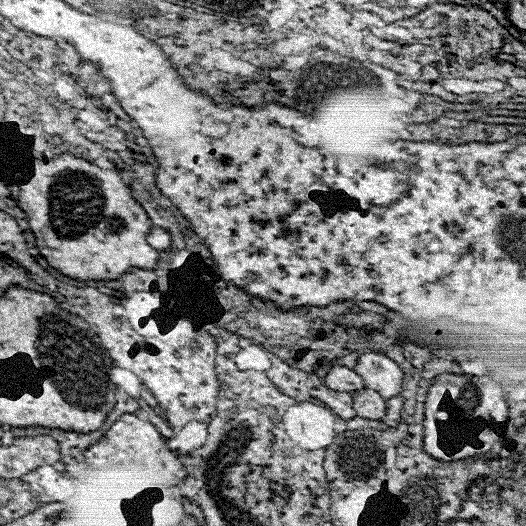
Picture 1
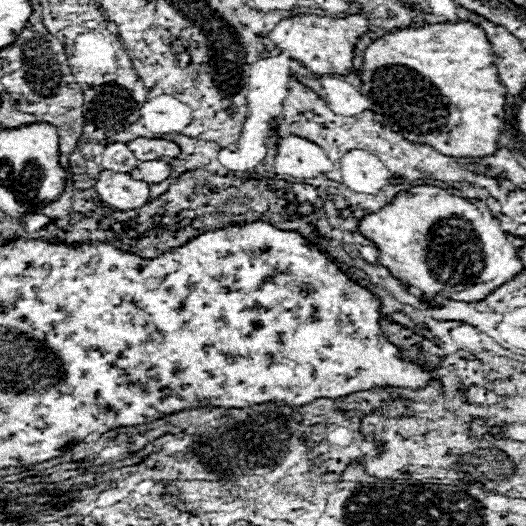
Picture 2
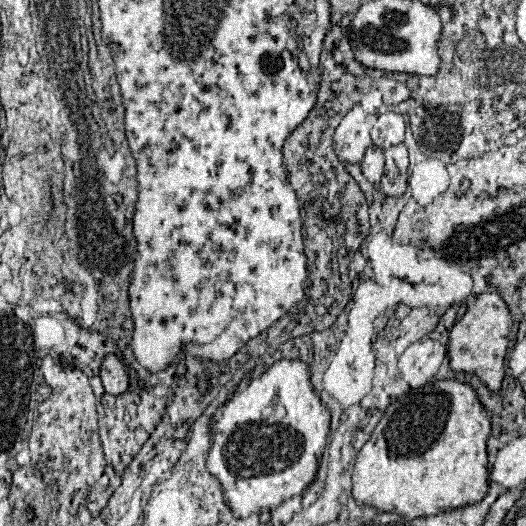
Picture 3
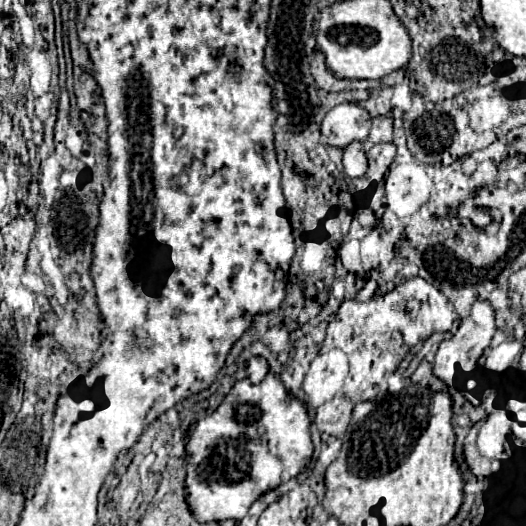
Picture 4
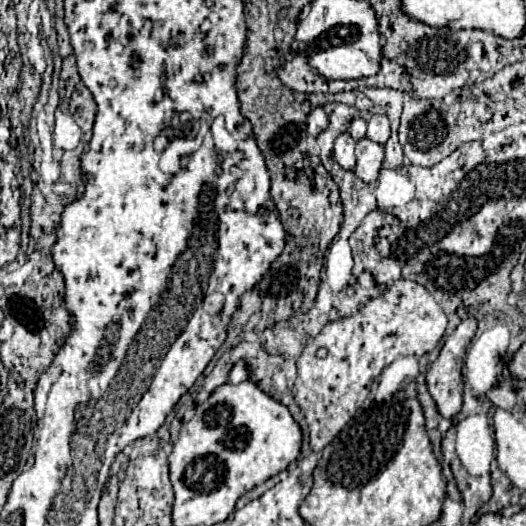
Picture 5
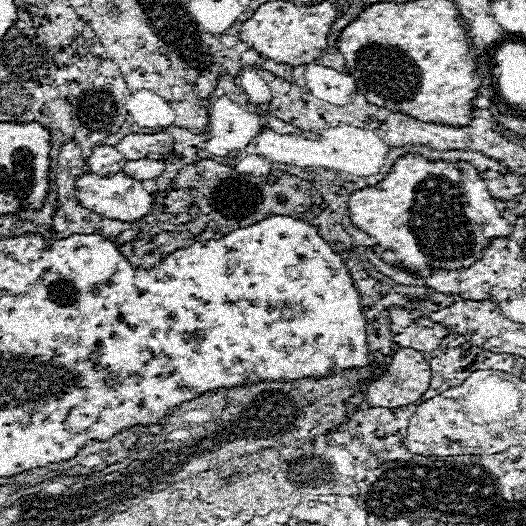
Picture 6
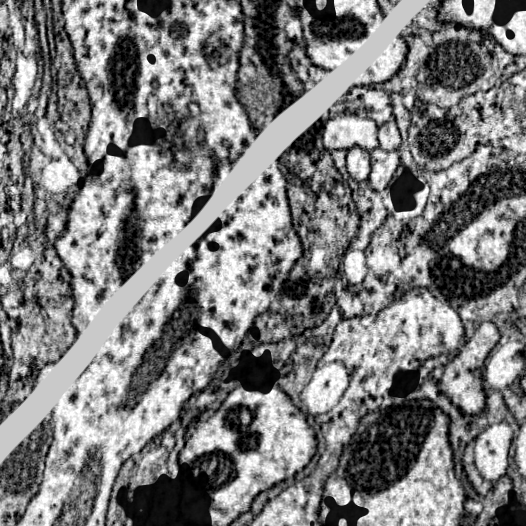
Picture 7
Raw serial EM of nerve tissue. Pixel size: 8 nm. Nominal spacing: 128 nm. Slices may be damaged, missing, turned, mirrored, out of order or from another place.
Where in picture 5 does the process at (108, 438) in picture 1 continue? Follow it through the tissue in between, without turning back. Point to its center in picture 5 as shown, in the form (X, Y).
(445, 384)

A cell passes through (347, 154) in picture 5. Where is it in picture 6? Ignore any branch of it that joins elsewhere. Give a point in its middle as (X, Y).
(141, 169)

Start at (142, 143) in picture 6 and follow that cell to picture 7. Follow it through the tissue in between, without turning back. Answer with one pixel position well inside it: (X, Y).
(385, 165)

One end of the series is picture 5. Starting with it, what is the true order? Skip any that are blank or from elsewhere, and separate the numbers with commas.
5, 7, 4, 1, 2, 3, 6

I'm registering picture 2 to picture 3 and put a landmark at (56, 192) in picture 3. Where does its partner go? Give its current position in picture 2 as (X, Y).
(216, 477)

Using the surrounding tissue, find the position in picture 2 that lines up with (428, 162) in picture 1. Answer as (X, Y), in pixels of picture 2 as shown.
(137, 409)

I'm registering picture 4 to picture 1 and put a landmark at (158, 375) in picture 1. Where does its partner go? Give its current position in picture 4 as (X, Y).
(394, 344)

